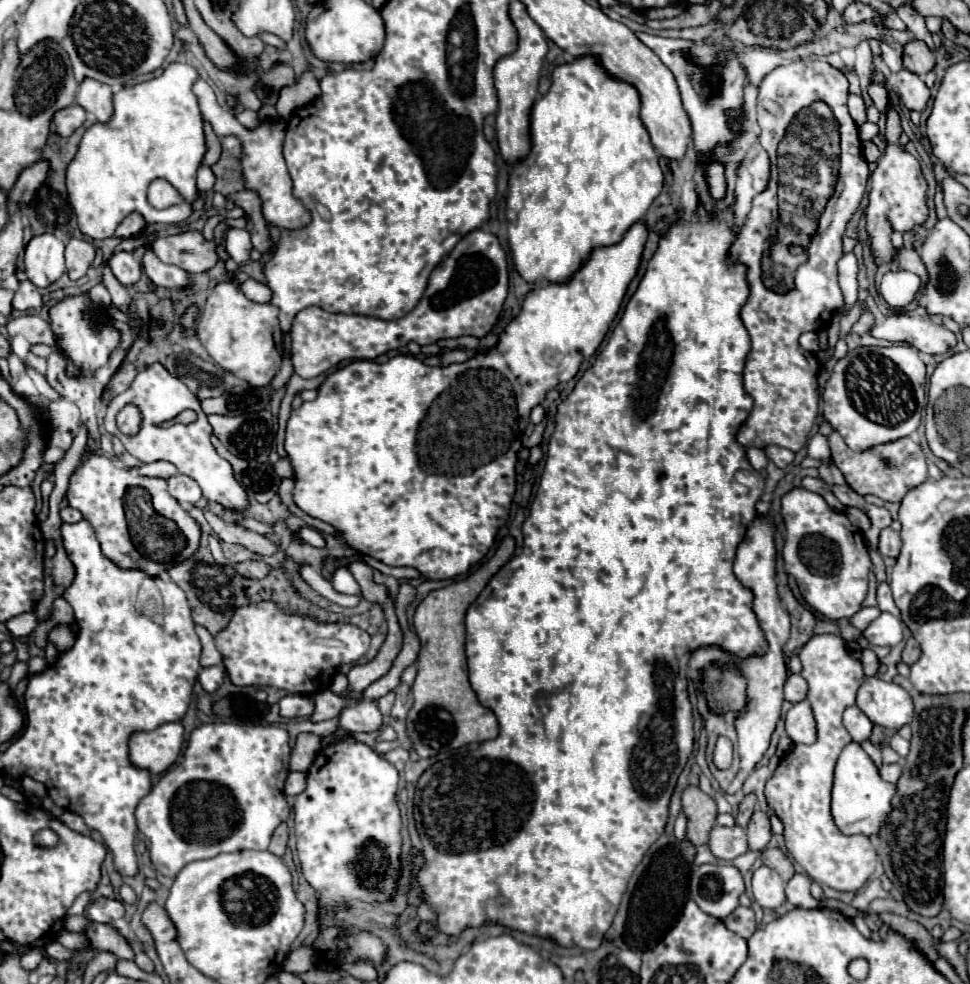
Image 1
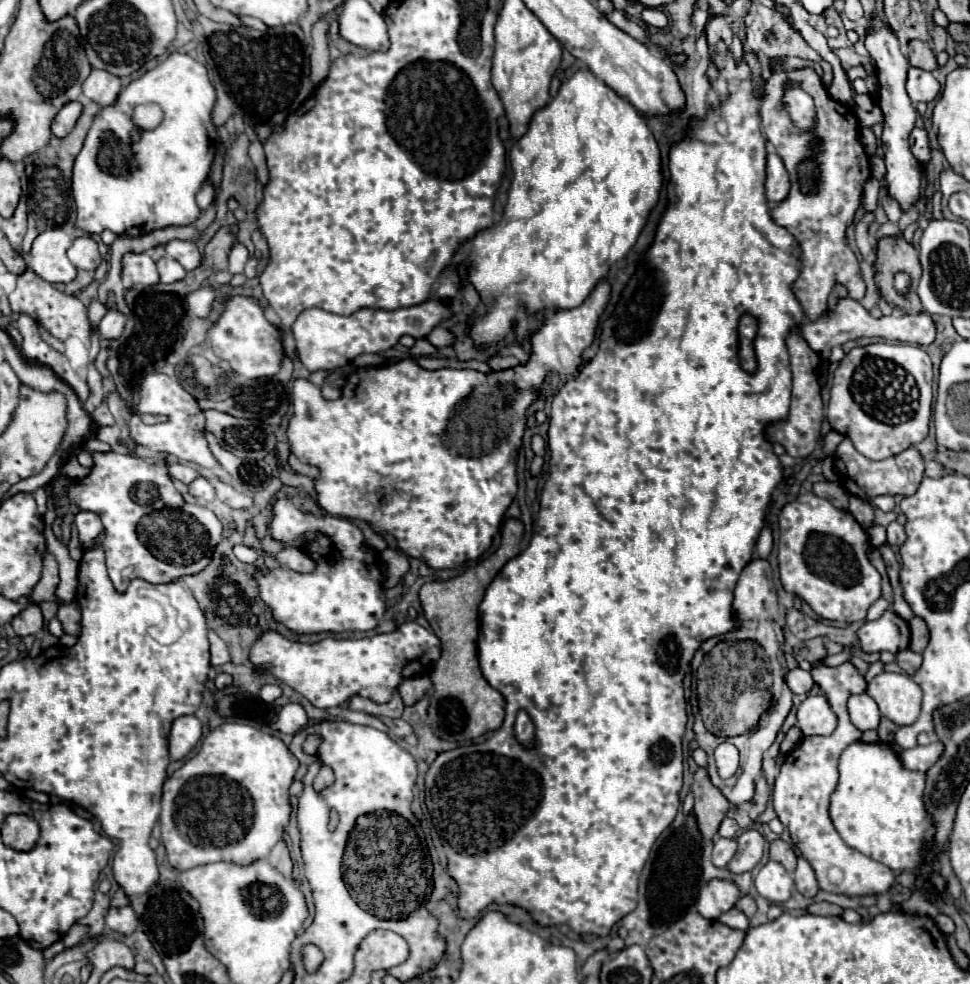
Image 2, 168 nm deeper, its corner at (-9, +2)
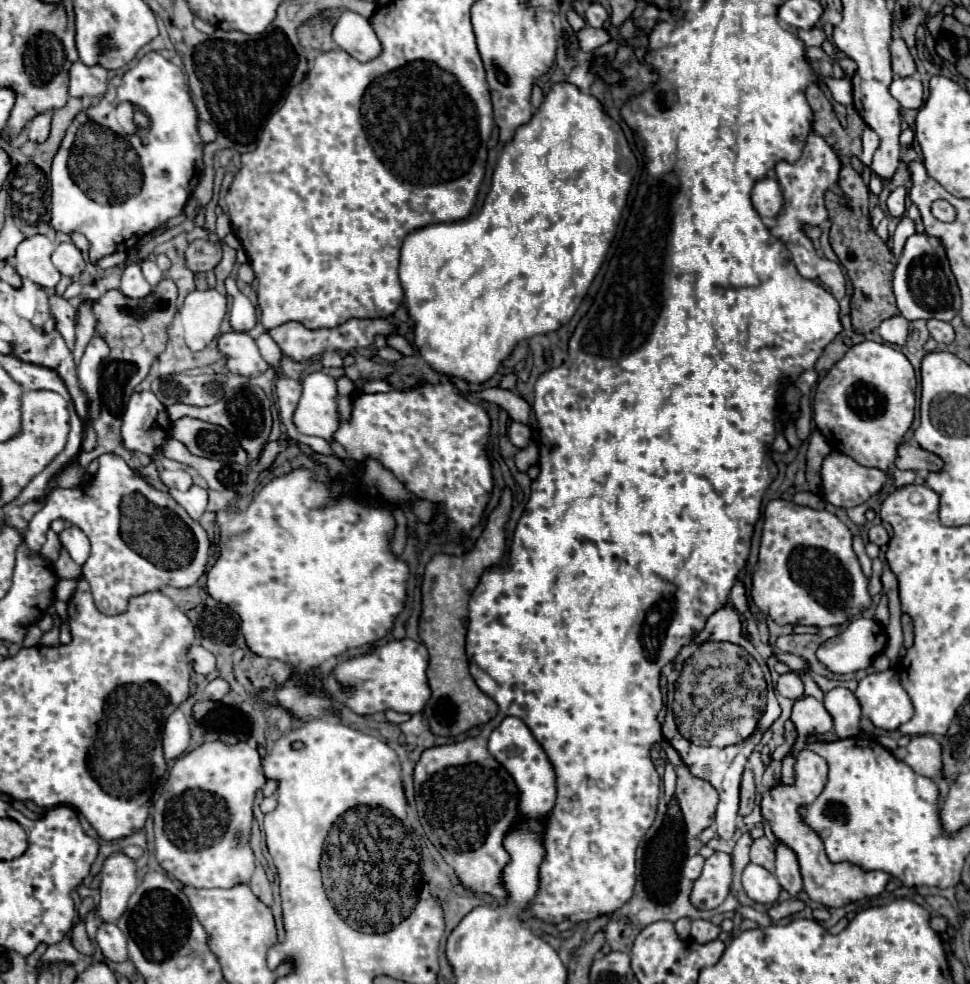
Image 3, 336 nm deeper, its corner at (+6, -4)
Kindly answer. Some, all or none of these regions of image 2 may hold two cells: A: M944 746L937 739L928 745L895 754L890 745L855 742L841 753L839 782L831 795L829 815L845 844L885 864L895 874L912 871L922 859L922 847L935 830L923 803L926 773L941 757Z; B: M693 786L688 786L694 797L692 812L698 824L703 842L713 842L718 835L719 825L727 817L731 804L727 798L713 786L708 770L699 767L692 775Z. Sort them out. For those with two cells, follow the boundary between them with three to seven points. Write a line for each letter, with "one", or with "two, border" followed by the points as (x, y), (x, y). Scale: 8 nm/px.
A: two, border (900, 755), (899, 759), (904, 767), (925, 773)
B: one

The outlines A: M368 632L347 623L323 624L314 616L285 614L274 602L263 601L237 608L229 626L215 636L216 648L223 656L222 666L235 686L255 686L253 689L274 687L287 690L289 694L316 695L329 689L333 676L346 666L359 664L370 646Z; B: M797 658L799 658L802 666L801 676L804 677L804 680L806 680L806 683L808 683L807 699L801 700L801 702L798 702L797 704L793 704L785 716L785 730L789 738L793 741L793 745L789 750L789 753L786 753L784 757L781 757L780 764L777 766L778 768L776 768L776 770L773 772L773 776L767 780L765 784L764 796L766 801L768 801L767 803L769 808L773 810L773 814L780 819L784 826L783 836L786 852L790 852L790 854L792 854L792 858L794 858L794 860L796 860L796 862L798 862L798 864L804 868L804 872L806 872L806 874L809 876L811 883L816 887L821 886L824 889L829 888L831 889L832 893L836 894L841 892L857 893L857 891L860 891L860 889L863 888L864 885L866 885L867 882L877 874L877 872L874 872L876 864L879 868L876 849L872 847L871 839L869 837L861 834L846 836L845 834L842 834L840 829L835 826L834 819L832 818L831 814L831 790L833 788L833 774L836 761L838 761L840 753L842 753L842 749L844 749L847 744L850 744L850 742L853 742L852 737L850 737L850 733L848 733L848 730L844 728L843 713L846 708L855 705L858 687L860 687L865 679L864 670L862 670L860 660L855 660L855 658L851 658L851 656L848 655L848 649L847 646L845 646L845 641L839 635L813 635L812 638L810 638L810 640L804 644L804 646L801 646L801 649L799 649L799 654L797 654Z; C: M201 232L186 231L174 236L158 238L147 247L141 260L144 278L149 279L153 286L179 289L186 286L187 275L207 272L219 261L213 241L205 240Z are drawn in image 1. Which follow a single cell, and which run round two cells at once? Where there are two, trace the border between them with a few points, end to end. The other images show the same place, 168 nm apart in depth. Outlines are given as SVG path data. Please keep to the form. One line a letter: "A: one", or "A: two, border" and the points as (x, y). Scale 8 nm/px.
A: one
B: two, border (807, 699), (815, 720), (816, 738), (809, 744), (793, 743)
C: two, border (149, 247), (159, 259), (166, 263), (177, 265), (188, 273)

